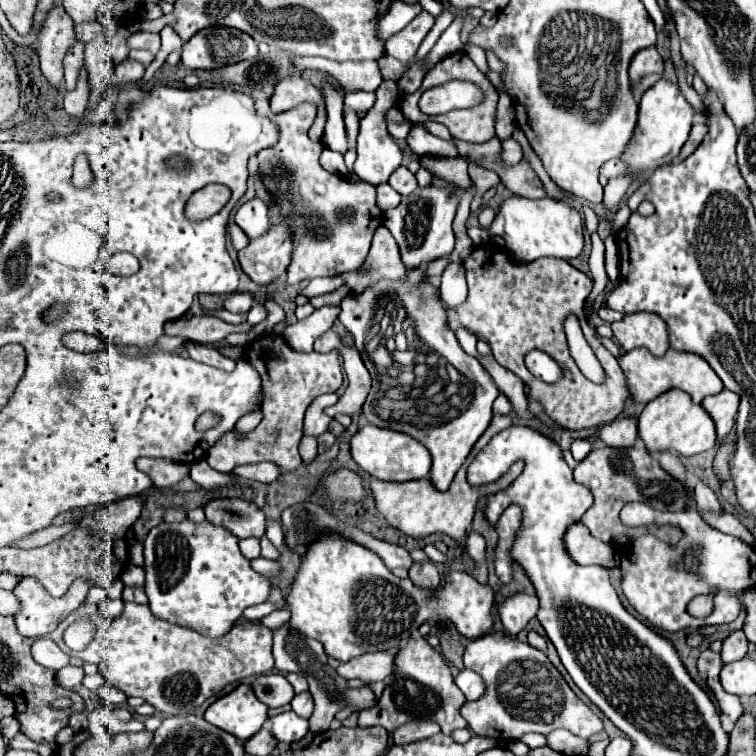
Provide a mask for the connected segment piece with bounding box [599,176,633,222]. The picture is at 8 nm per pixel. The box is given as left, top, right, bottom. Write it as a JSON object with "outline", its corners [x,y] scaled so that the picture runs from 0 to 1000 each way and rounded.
{"outline":[[[816,233],[816,235],[808,235],[806,243],[800,246],[800,265],[798,270],[806,275],[806,286],[792,286],[792,288],[800,288],[803,294],[811,294],[811,286],[813,286],[813,275],[819,270],[819,265],[824,262],[827,251],[832,249],[837,233]]]}

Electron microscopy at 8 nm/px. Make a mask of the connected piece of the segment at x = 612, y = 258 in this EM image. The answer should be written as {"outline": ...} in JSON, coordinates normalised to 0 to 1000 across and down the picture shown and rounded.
{"outline":[[[806,310],[800,317],[800,357],[808,373],[819,370],[819,331],[816,331],[816,320],[813,315]]]}

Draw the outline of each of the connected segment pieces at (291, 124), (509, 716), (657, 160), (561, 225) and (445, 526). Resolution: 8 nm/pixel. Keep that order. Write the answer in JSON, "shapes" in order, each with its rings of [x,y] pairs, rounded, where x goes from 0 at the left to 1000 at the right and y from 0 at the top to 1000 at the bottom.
{"shapes":[[[[401,135],[398,140],[364,151],[361,159],[366,161],[372,180],[364,193],[340,204],[345,238],[366,272],[372,294],[390,299],[388,336],[380,354],[382,376],[475,357],[485,341],[504,283],[496,267],[496,249],[491,243],[464,243],[456,233],[438,230],[422,217],[427,190],[411,188],[406,180],[417,151],[419,140],[411,135]]],[[[647,836],[623,847],[615,857],[615,884],[634,892],[642,902],[639,921],[615,929],[610,937],[610,947],[634,974],[684,979],[697,968],[726,971],[734,963],[747,963],[769,976],[779,976],[798,966],[795,950],[763,923],[724,868],[668,836]]],[[[882,106],[866,108],[858,119],[853,119],[845,135],[845,159],[843,172],[837,177],[837,188],[832,188],[832,198],[821,204],[821,214],[829,220],[827,230],[848,230],[853,225],[866,225],[880,220],[896,209],[901,193],[909,188],[911,172],[917,167],[917,143],[914,138],[898,127],[898,114]]],[[[689,259],[671,262],[660,272],[660,280],[652,296],[647,299],[647,307],[668,315],[671,328],[681,336],[681,341],[694,347],[705,347],[718,339],[753,344],[766,339],[771,331],[771,288],[750,267],[742,267],[726,259],[713,265],[689,262]]],[[[652,548],[652,556],[647,561],[647,566],[639,571],[639,577],[631,582],[631,587],[626,590],[626,595],[620,598],[620,606],[615,608],[615,614],[610,616],[610,622],[602,627],[594,648],[589,651],[578,651],[573,646],[573,640],[562,632],[562,635],[544,635],[544,638],[507,638],[507,635],[491,635],[488,638],[488,646],[491,646],[491,653],[493,653],[493,661],[496,661],[496,672],[499,677],[512,688],[515,696],[525,698],[528,704],[544,709],[544,712],[565,712],[570,706],[591,706],[602,714],[607,714],[612,722],[615,722],[615,704],[618,698],[623,696],[623,688],[626,688],[626,680],[628,680],[628,667],[631,661],[642,659],[644,653],[652,653],[660,648],[667,648],[689,627],[692,622],[692,611],[687,614],[679,614],[673,619],[673,624],[667,627],[656,639],[647,640],[646,643],[623,643],[618,638],[618,616],[620,611],[628,606],[628,601],[663,569],[668,569],[668,563],[676,563],[676,553],[673,550],[665,550],[665,548]]]]}

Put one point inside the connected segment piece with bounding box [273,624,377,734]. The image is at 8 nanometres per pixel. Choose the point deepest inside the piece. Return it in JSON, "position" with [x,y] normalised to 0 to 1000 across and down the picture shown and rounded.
{"position":[388,862]}

